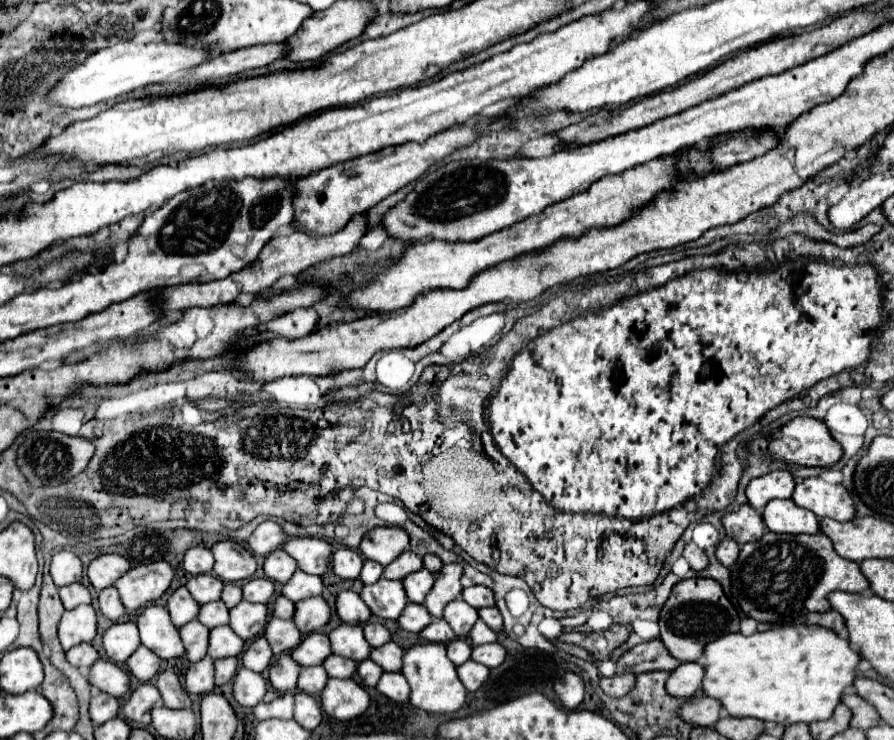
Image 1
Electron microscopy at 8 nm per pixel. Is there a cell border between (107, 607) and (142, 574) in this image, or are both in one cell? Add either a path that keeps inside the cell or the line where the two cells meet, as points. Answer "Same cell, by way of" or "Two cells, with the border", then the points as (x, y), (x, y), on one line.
Two cells, with the border (114, 585), (117, 588), (117, 591), (119, 592), (121, 603), (124, 603), (124, 606), (127, 608), (127, 611), (129, 613)

